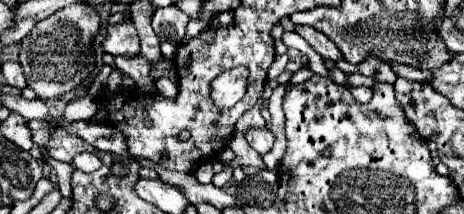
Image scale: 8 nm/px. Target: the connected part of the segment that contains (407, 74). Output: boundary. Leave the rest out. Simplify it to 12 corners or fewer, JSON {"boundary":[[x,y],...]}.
{"boundary":[[404,64],[391,67],[397,76],[427,83],[432,78],[423,71]]}

